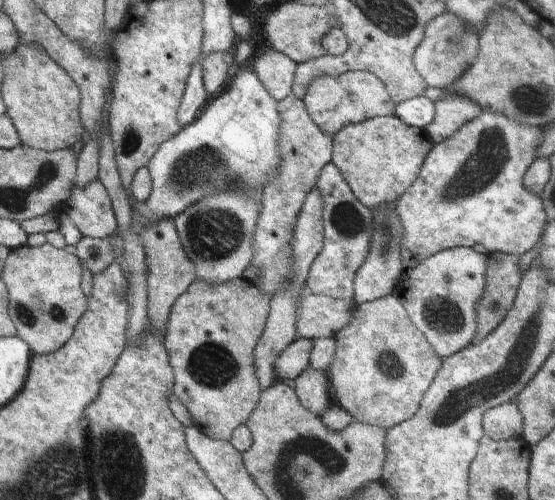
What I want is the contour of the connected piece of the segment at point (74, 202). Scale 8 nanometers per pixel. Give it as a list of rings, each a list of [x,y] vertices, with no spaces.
[[[99,179],[83,188],[74,185],[70,197],[55,208],[54,215],[57,219],[70,218],[84,236],[108,237],[119,228],[111,199]]]

